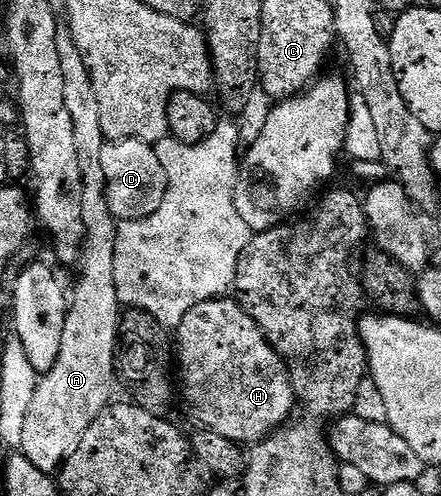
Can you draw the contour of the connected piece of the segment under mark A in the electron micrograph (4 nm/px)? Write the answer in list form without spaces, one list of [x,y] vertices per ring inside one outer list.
[[[61,26],[57,29],[57,45],[59,46],[59,66],[63,70],[63,98],[67,101],[67,110],[71,110],[71,126],[75,126],[75,150],[79,154],[79,170],[83,170],[83,226],[85,227],[85,247],[81,250],[81,263],[77,276],[77,289],[72,289],[71,303],[69,305],[69,313],[67,314],[67,322],[63,326],[63,346],[59,346],[59,358],[55,362],[55,366],[51,366],[51,370],[44,373],[37,381],[37,389],[35,390],[35,398],[31,398],[31,407],[27,410],[27,418],[23,425],[23,442],[21,443],[20,451],[27,459],[35,465],[39,470],[53,474],[60,469],[70,454],[76,450],[78,442],[83,438],[83,434],[87,434],[87,426],[91,426],[91,422],[95,422],[95,418],[99,418],[99,414],[108,408],[111,403],[109,395],[113,392],[113,376],[115,380],[115,369],[119,364],[119,333],[121,331],[121,317],[123,315],[123,305],[117,287],[115,286],[115,238],[117,237],[118,220],[111,214],[111,206],[107,206],[107,186],[103,178],[103,146],[106,144],[106,138],[103,134],[103,125],[99,114],[99,98],[95,98],[95,86],[91,82],[91,74],[85,65],[83,54],[79,54],[79,50],[73,36],[69,33],[68,27]]]

